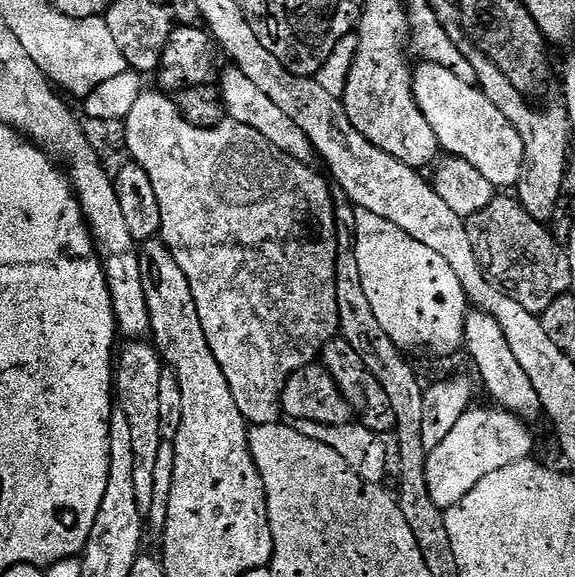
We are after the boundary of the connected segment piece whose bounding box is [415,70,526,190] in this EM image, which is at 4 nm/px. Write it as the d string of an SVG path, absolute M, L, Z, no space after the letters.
M429 70L419 75L415 80L416 100L426 118L429 119L430 126L434 128L434 132L440 140L441 149L445 153L468 160L496 190L512 188L519 180L521 182L525 175L526 163L523 140L519 136L518 130L500 109L499 103L487 91L484 90L484 92L480 88L475 88L472 84L467 84L456 72Z

